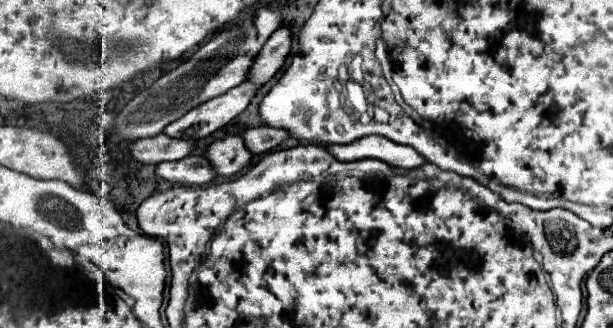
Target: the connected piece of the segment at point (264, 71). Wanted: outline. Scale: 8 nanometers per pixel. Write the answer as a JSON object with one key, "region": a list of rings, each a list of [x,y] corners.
{"region":[[[290,26],[278,28],[276,34],[272,34],[270,40],[266,42],[266,46],[262,48],[260,56],[256,58],[256,64],[252,66],[248,80],[256,82],[256,84],[266,84],[282,68],[286,56],[292,50],[292,42],[294,42],[294,34],[292,34]]]}

